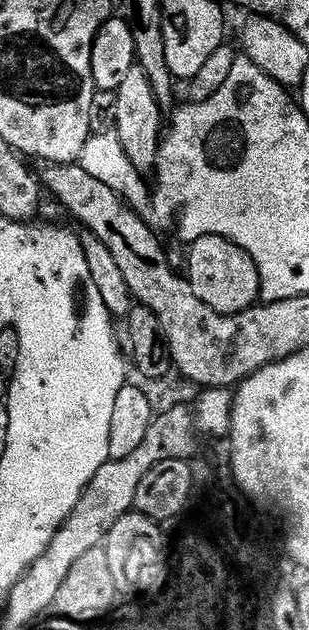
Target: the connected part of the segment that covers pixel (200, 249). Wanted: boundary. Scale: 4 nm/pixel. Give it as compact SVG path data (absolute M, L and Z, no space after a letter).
M206 235L203 238L196 239L190 247L192 249L187 277L192 286L195 287L196 297L202 303L209 304L214 311L219 311L223 315L239 314L258 304L262 294L262 279L260 277L259 267L246 250L237 246L229 239L221 238L219 235Z

